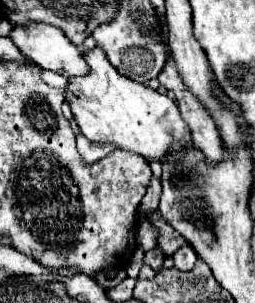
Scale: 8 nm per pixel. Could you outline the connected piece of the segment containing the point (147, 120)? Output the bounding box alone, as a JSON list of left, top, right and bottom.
[66,48,190,160]

